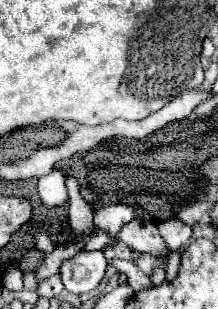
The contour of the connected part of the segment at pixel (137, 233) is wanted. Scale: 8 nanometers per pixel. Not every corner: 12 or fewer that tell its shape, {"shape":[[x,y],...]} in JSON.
{"shape":[[130,220],[116,238],[136,252],[168,258],[156,222]]}

